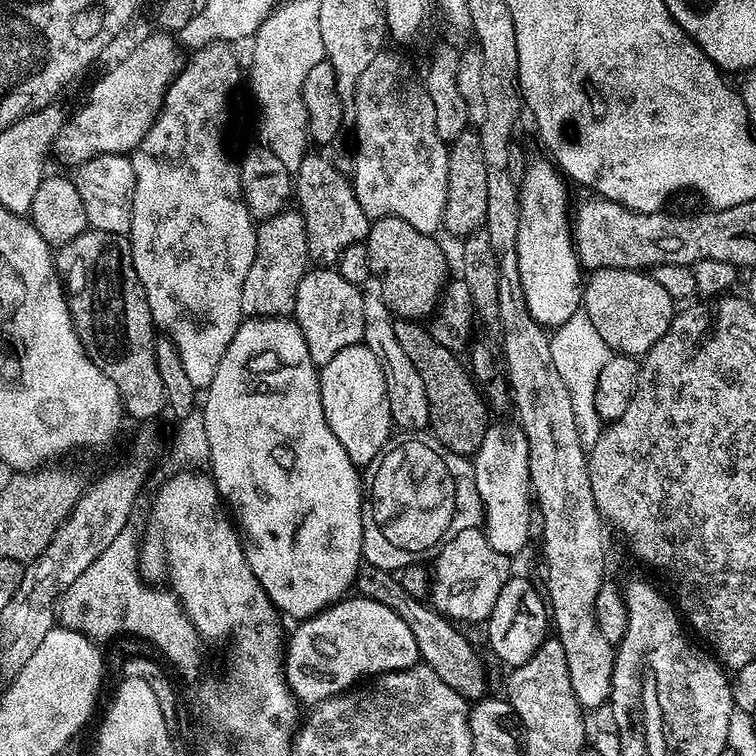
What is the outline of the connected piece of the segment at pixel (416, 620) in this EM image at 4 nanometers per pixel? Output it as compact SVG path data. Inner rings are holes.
M368 562L361 563L356 575L355 591L372 601L389 606L398 614L402 622L406 622L414 632L414 640L418 645L421 661L426 663L442 682L462 694L470 702L483 699L487 693L486 672L483 660L474 652L471 642L457 629L448 617L428 605L423 599L418 599L409 594L402 584L401 579L395 574Z

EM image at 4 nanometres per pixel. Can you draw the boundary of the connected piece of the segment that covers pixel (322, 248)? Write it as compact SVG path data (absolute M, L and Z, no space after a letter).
M313 154L306 155L296 171L294 198L306 224L308 257L313 263L335 265L347 247L368 237L371 221L358 202L353 183L344 175L331 159Z

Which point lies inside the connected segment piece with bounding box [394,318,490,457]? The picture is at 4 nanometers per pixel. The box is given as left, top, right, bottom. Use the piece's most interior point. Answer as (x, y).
(459, 417)

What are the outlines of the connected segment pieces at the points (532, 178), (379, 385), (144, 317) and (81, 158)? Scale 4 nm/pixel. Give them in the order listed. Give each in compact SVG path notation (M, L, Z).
M533 159L518 184L518 274L530 314L545 329L555 330L563 326L575 312L581 311L582 269L580 259L576 257L576 243L572 241L569 185L555 163L551 159L543 159Z
M362 342L354 346L346 346L346 350L338 350L338 354L330 358L330 362L323 364L319 373L322 410L326 414L326 422L330 422L330 430L334 430L334 436L342 442L342 446L346 446L346 452L357 466L373 463L376 455L388 443L394 432L386 378L374 350L370 350Z
M85 230L69 244L59 245L54 259L82 346L118 386L125 413L136 422L153 421L160 411L165 411L168 400L155 362L158 329L152 323L138 270L134 270L131 239Z
M163 30L153 33L153 36L146 37L125 60L118 61L89 90L84 105L73 116L71 113L65 119L54 145L54 156L62 163L79 166L100 152L128 154L139 146L142 138L146 138L160 109L164 107L164 96L168 93L168 87L182 67L177 37Z

